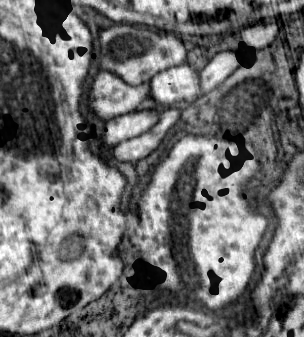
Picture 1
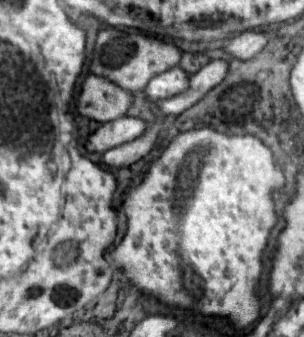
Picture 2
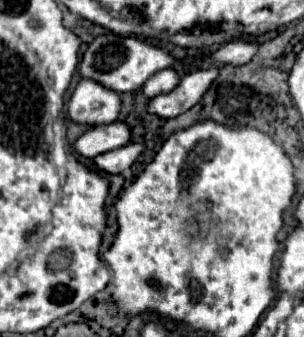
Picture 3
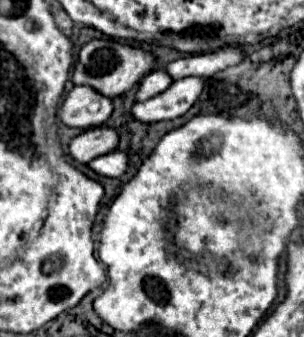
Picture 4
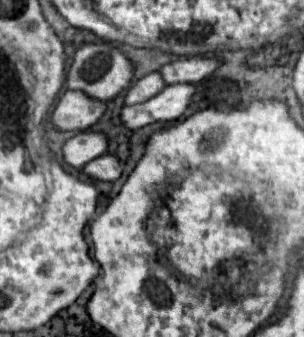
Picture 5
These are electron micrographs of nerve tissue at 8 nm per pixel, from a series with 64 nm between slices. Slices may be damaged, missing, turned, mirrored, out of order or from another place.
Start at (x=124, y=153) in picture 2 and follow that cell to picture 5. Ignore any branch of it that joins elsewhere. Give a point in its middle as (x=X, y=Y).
(x=109, y=168)

